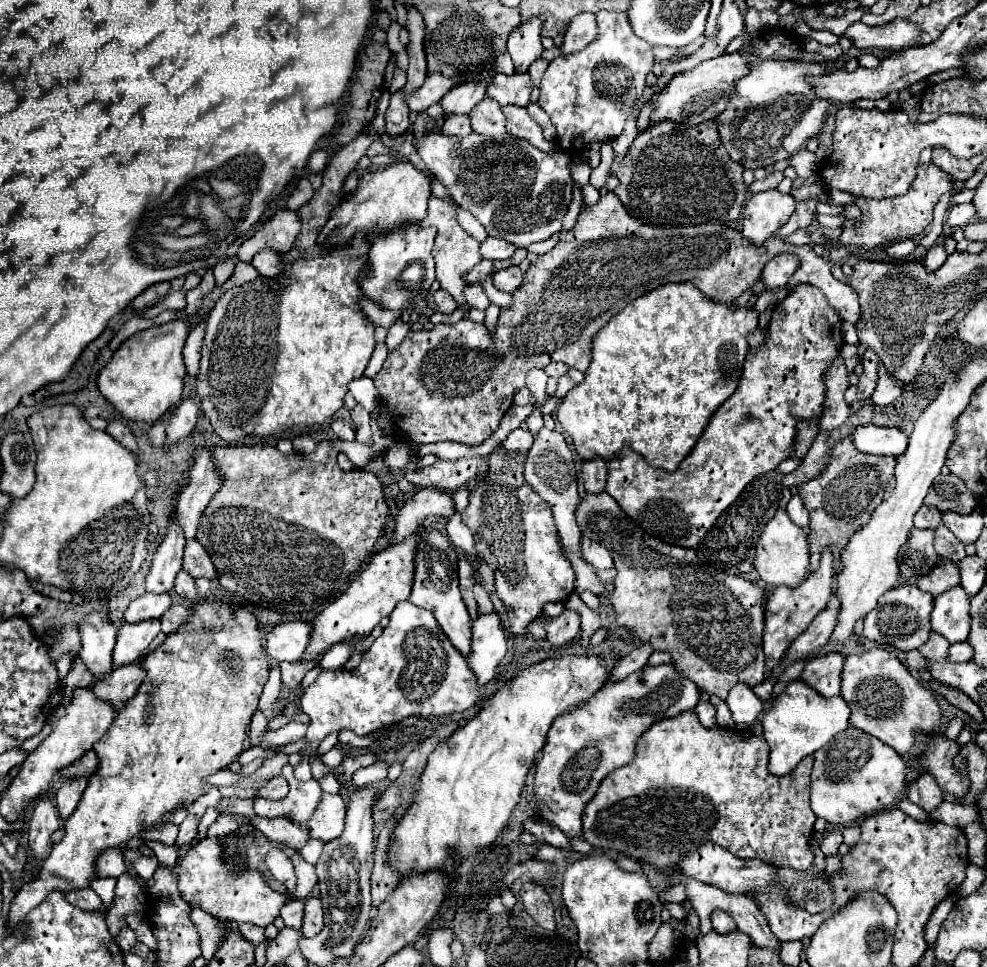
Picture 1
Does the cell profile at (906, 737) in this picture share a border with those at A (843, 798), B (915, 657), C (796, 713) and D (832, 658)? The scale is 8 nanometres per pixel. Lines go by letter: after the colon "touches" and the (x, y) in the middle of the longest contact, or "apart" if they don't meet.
A: touches (877, 738)
B: touches (909, 668)
C: touches (849, 708)
D: touches (840, 676)

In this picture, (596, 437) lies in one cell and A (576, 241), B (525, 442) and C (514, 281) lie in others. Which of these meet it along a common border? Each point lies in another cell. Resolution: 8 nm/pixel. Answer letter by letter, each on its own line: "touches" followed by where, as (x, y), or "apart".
A: touches (644, 294)
B: apart
C: apart

